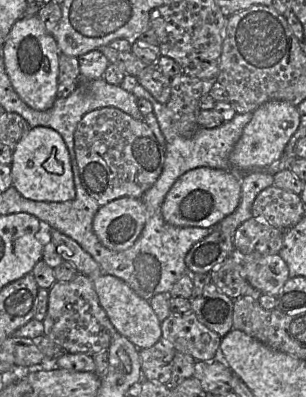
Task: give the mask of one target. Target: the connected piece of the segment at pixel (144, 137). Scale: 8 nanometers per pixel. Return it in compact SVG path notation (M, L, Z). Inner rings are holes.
M115 107L96 109L82 117L74 134L74 150L80 183L99 206L124 196L141 199L159 178L166 155L165 147L159 143L154 132L143 120L136 120Z

